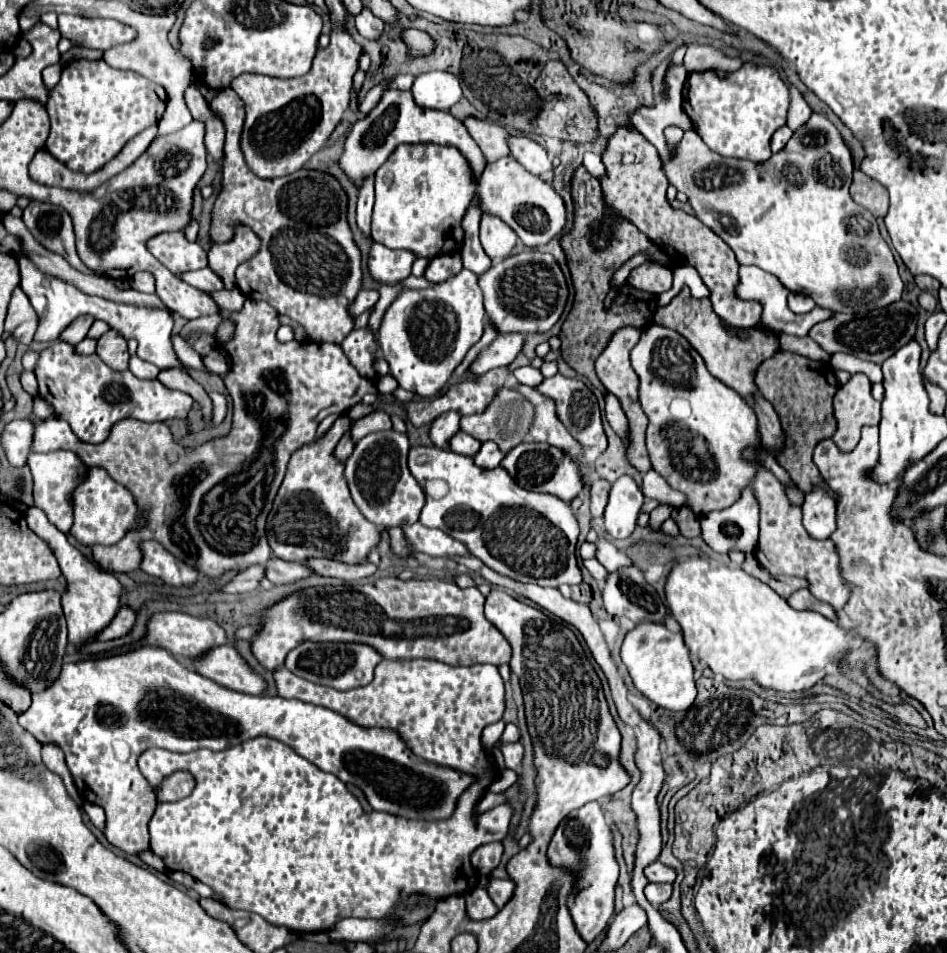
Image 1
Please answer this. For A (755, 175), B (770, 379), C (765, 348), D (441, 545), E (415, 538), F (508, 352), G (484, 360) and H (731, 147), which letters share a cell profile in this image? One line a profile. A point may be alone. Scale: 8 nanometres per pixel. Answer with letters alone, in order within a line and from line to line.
A
B
C
D E
F G
H

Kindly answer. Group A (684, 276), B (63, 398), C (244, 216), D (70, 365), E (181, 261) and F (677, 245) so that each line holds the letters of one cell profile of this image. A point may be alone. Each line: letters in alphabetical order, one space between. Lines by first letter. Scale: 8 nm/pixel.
A
B D
C
E
F

